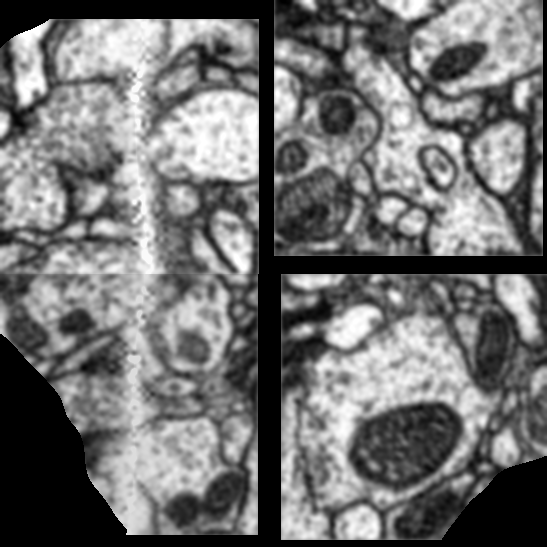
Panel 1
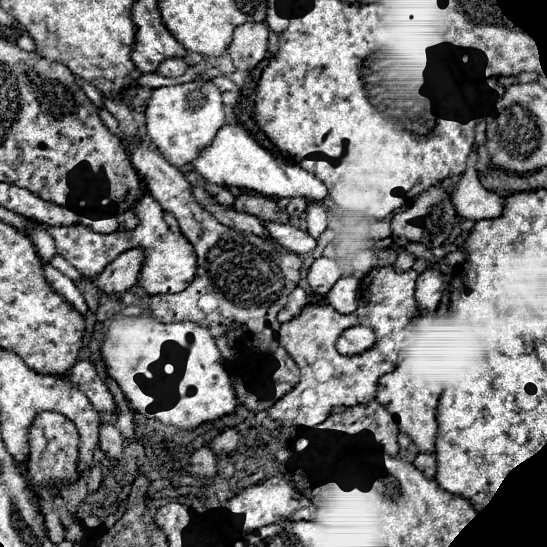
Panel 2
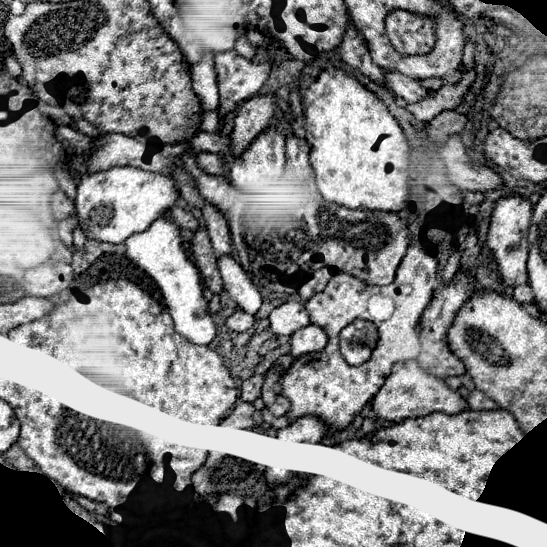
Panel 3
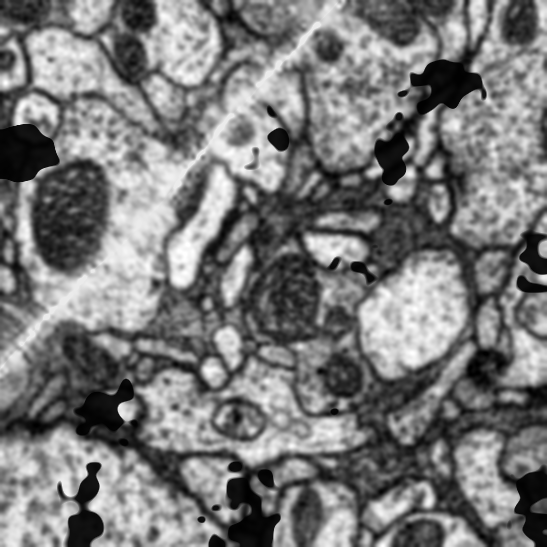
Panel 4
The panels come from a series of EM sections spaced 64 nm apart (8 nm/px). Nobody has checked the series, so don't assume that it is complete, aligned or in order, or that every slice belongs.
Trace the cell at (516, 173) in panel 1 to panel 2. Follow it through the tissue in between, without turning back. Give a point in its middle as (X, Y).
(409, 393)

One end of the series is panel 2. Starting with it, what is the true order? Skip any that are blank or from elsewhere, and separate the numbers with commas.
2, 3, 4, 1

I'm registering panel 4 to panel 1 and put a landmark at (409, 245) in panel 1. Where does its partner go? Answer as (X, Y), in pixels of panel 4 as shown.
(195, 353)

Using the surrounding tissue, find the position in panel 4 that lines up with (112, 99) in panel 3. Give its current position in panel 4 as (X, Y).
(336, 84)

